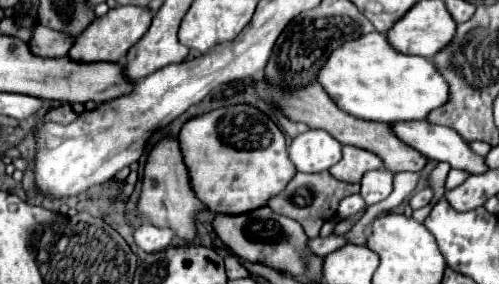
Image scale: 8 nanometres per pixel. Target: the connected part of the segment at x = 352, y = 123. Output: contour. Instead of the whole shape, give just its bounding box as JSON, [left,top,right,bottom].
[258,79,428,173]

